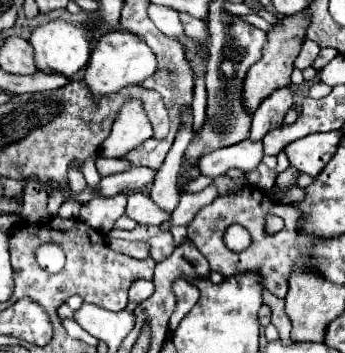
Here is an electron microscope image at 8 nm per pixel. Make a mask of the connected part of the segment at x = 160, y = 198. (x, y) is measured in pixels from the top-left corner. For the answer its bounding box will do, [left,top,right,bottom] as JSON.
[151,111,193,213]

